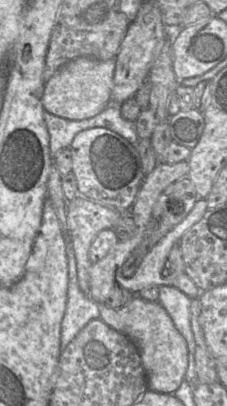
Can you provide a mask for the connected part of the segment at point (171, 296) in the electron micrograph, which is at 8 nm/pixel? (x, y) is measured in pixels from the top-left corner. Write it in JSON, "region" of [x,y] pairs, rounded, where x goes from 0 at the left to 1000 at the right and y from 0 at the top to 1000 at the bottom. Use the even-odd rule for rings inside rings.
{"region":[[[709,704],[696,741],[736,766],[775,810],[819,840],[828,852],[828,901],[815,936],[841,953],[859,953],[872,943],[872,931],[859,901],[863,845],[837,786],[846,736],[762,704]]]}

